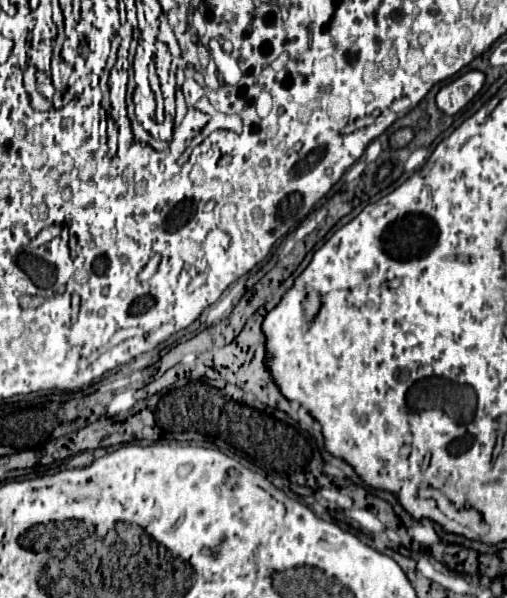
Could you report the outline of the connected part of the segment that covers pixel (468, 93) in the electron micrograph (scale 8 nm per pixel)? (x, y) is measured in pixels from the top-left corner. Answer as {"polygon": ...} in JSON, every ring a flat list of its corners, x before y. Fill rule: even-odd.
{"polygon":[[476,70,466,72,440,88,440,92,436,94,436,106,446,114,456,114,480,92,482,86,484,86,482,72,476,72]]}

